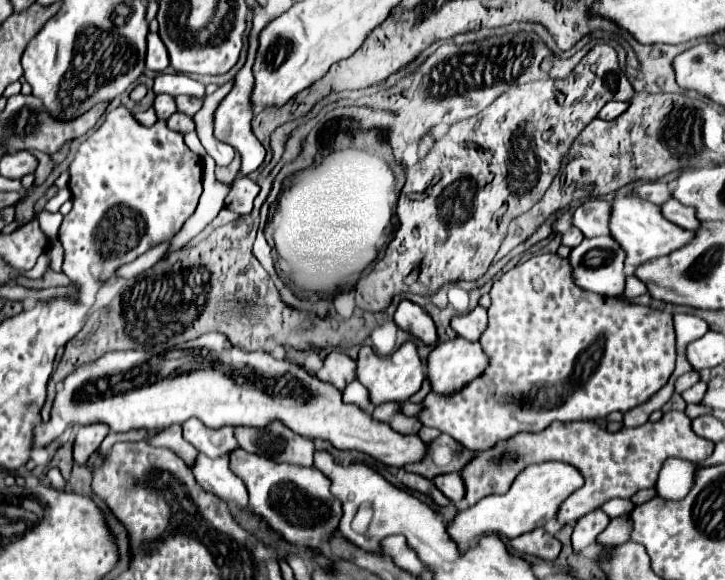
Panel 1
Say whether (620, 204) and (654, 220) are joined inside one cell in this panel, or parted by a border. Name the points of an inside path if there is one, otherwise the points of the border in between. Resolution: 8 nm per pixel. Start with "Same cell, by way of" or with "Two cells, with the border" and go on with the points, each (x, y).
Same cell, by way of (653, 217)

